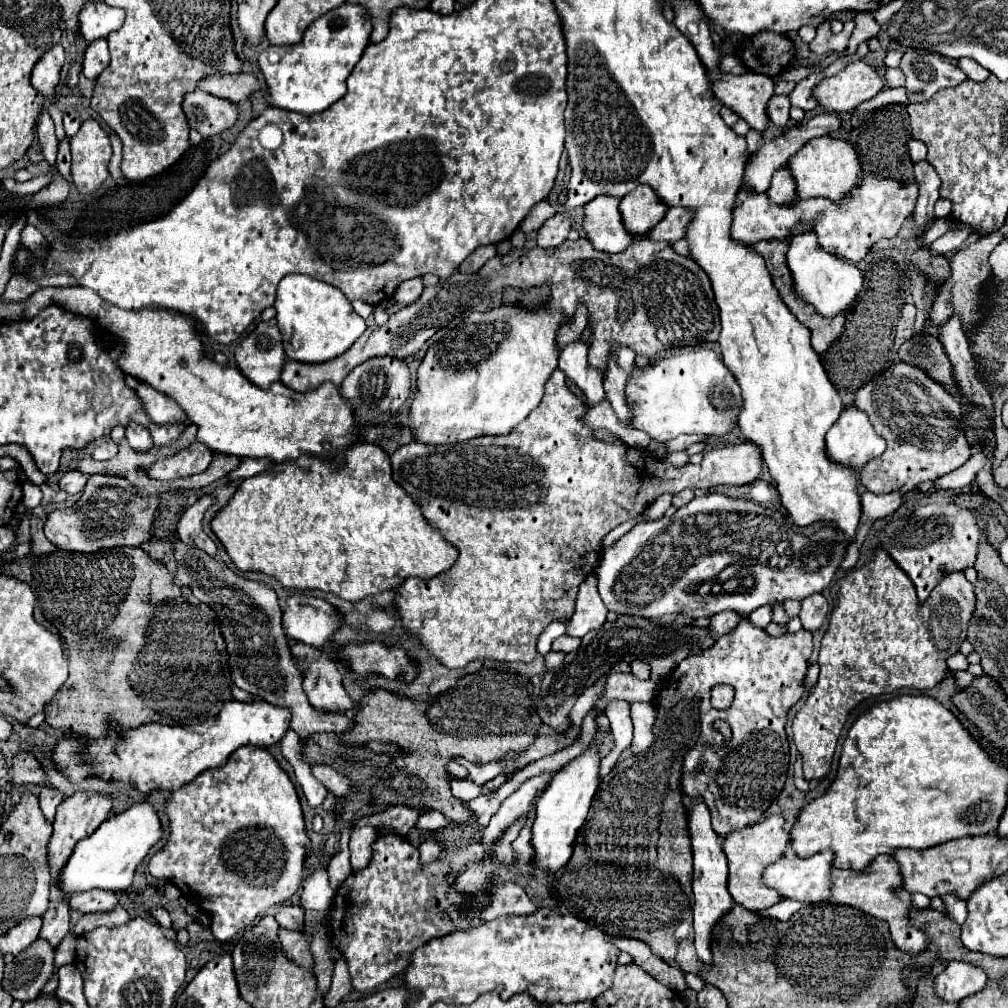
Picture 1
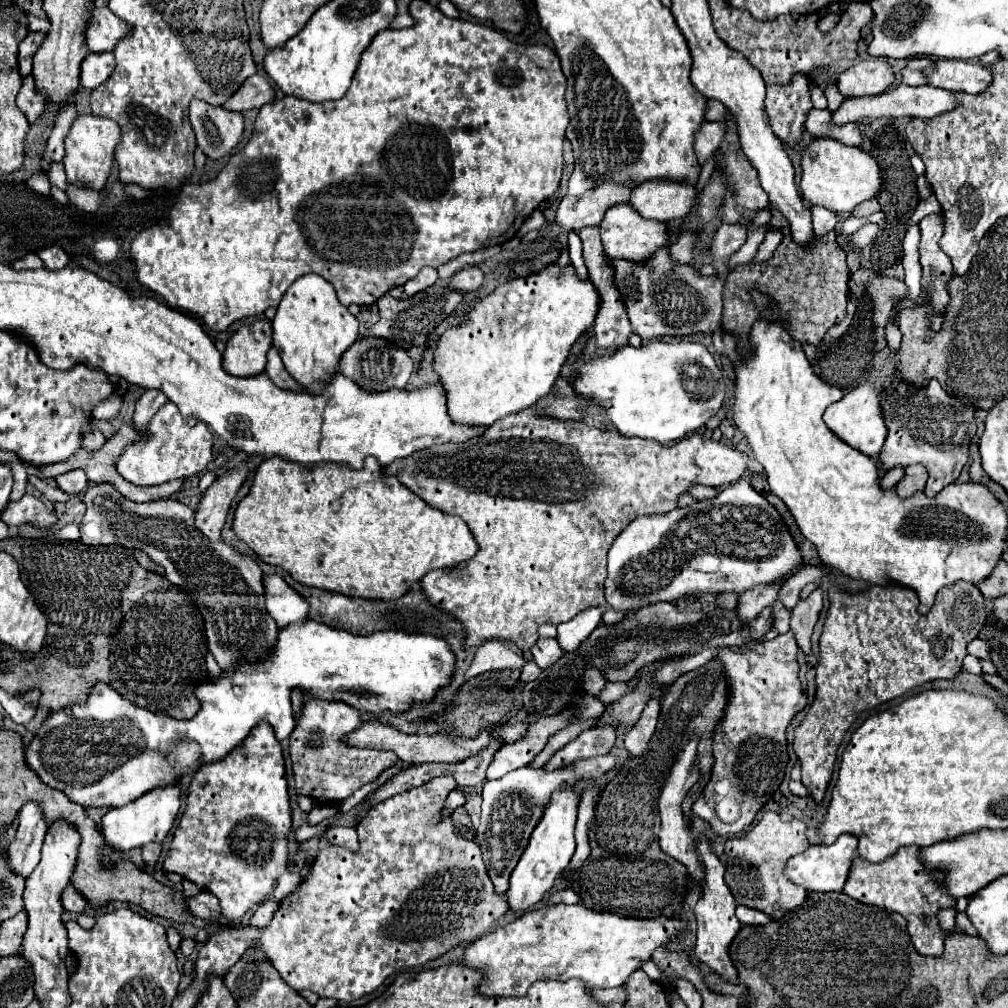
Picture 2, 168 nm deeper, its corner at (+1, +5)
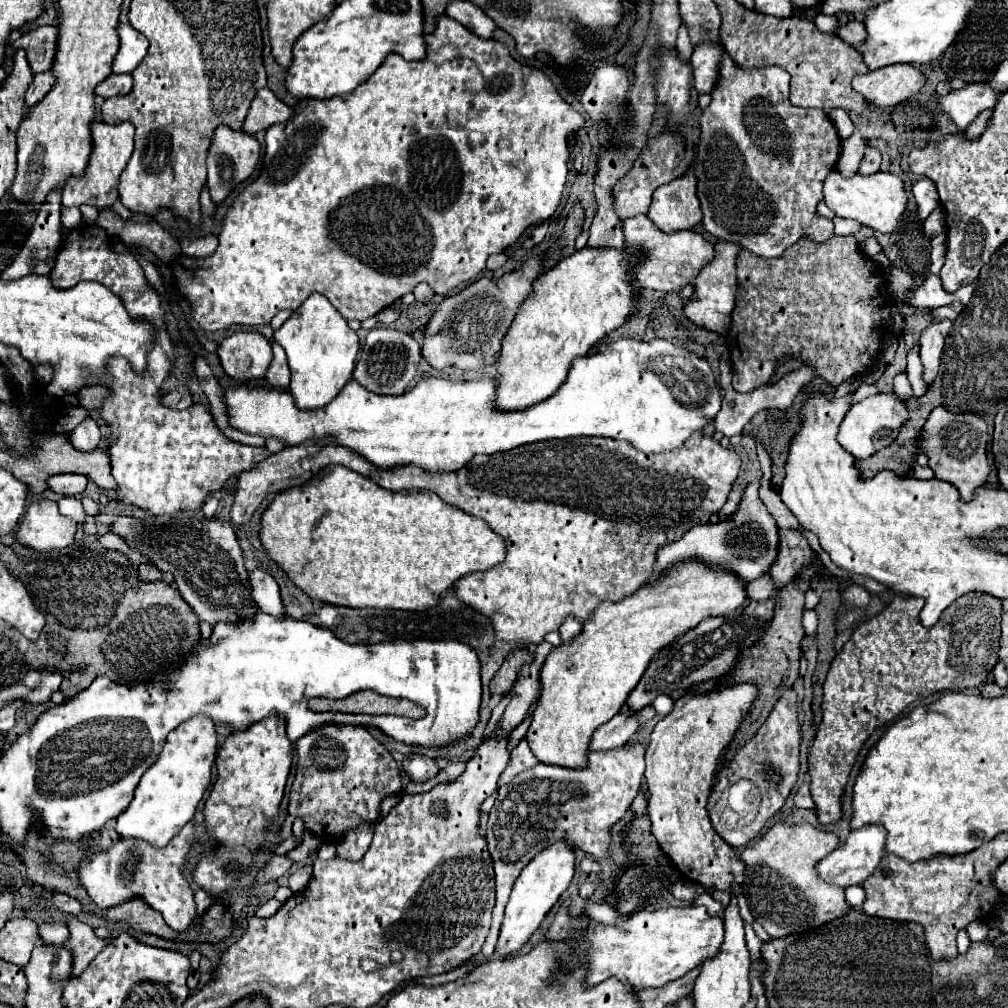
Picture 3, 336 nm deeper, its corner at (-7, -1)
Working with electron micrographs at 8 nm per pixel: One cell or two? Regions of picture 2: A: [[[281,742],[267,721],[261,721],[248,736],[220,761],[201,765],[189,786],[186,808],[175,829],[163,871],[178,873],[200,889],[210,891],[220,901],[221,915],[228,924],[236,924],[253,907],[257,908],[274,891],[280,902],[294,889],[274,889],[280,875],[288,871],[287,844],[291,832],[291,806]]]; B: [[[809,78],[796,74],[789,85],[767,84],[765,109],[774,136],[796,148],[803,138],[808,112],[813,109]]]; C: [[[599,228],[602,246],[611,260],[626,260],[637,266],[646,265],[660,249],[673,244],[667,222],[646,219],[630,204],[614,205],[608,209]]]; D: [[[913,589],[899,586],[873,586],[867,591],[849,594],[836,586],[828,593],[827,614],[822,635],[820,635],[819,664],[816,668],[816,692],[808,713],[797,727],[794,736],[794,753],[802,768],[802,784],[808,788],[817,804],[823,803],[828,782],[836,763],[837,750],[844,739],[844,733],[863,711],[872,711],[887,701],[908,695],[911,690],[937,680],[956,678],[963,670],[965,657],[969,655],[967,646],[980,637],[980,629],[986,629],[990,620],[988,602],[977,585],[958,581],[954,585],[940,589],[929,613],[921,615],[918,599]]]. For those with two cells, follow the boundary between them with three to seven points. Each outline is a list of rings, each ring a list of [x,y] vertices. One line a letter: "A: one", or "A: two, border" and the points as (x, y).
A: one
B: one
C: one
D: one

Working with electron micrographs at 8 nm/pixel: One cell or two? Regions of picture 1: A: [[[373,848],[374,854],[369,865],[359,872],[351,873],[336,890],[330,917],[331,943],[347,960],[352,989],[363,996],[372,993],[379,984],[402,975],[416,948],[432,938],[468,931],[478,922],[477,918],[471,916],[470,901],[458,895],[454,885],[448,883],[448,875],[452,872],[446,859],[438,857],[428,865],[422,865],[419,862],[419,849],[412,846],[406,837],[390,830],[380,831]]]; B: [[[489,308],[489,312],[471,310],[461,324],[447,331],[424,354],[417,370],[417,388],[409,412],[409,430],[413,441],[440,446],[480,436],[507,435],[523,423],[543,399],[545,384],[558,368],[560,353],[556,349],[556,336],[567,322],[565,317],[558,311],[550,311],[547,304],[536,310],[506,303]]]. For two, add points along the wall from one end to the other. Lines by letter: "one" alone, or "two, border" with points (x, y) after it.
A: one
B: one

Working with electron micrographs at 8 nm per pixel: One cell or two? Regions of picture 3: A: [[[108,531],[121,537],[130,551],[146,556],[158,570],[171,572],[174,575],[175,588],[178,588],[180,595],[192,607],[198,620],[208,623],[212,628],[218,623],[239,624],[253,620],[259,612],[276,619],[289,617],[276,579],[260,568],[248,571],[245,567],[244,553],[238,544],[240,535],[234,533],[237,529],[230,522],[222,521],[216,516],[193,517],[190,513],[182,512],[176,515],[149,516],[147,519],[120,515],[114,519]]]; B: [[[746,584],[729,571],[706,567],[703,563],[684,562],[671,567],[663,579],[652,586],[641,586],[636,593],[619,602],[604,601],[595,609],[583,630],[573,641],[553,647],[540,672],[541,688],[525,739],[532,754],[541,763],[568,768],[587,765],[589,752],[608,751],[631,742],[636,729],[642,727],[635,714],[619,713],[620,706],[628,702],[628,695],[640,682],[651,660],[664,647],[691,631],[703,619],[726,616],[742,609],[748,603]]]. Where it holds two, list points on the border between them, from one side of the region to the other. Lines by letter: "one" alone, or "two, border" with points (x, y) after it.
A: two, border (249, 571), (250, 593), (259, 611)
B: two, border (618, 713), (614, 714), (593, 732), (589, 739), (589, 751)

